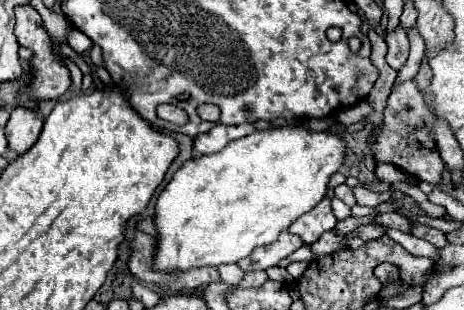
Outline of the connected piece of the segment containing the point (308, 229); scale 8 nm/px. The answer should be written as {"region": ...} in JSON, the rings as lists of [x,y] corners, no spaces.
{"region":[[[323,197],[321,203],[319,203],[315,209],[303,213],[303,215],[289,227],[289,231],[295,233],[295,235],[299,235],[307,245],[311,245],[311,243],[315,243],[325,231],[331,231],[331,229],[335,227],[335,223],[337,223],[337,219],[335,219],[335,215],[333,215],[333,211],[331,211],[329,197]]]}

